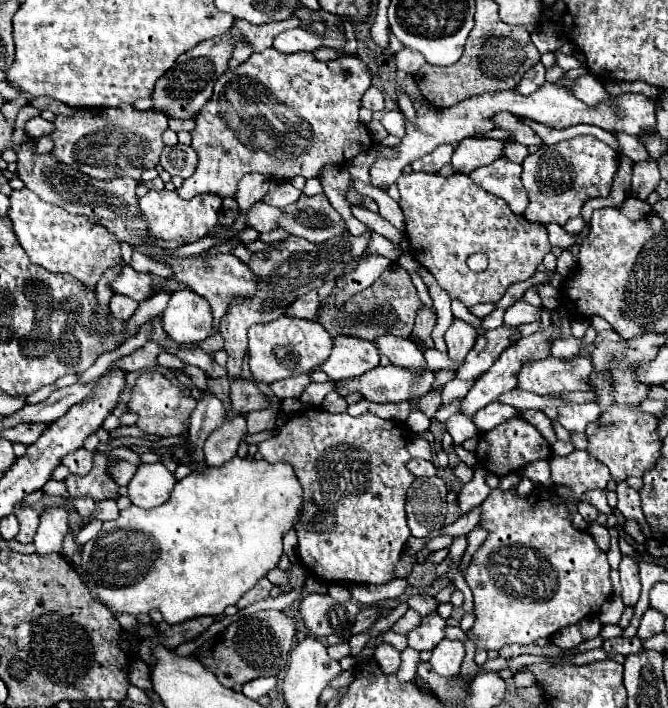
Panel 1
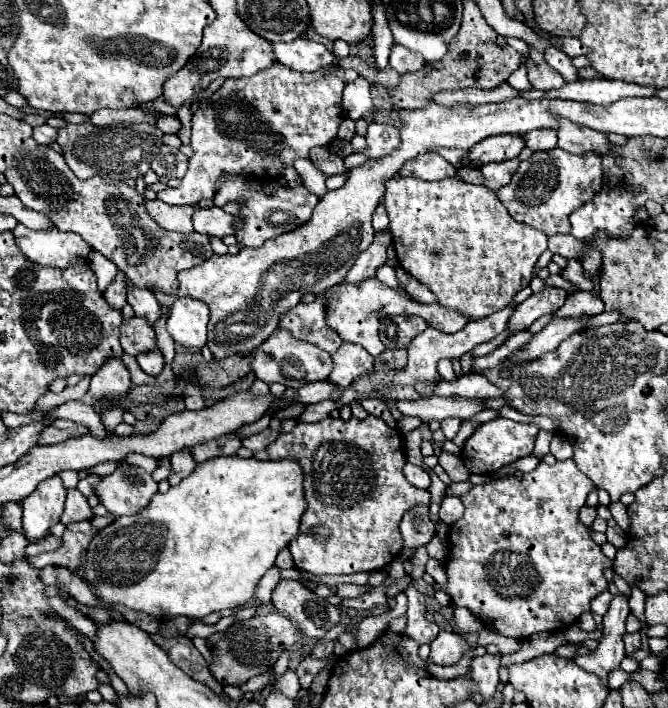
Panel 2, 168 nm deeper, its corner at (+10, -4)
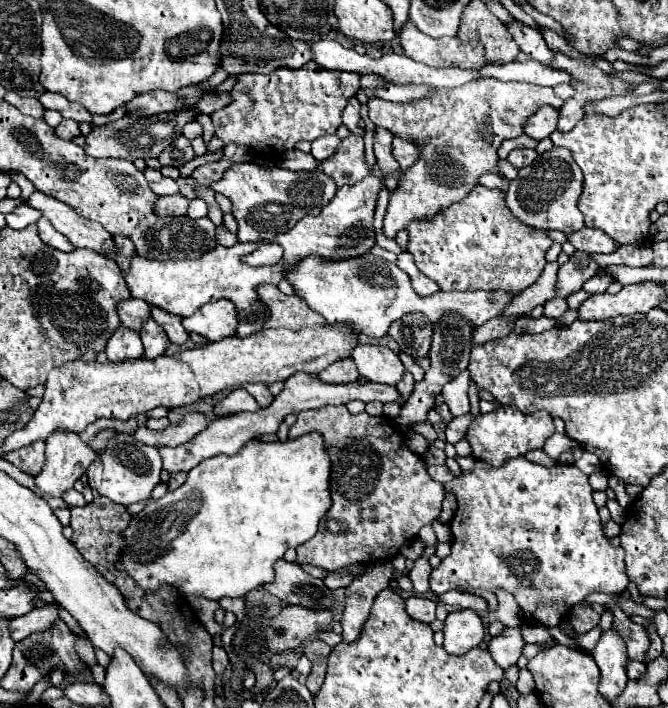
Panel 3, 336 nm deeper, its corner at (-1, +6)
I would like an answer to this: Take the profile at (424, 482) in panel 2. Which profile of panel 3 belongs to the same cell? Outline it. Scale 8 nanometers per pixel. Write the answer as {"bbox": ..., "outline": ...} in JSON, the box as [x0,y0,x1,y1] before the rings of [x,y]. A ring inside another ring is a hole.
{"bbox":[427,466,453,484],"outline":[[[427,466],[427,472],[429,472],[429,476],[431,476],[435,482],[439,482],[439,484],[447,484],[447,482],[451,482],[451,478],[453,478],[453,474],[449,472],[447,466]]]}

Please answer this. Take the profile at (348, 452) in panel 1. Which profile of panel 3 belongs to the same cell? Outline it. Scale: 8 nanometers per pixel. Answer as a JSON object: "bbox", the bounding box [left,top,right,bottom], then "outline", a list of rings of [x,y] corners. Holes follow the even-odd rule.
{"bbox":[289,406,445,570],"outline":[[[325,406],[299,412],[289,438],[321,432],[331,456],[331,508],[319,522],[319,532],[297,548],[297,564],[339,570],[351,564],[371,564],[399,554],[401,546],[441,514],[445,488],[431,480],[425,462],[405,444],[405,434],[387,416],[351,414],[347,406]]]}

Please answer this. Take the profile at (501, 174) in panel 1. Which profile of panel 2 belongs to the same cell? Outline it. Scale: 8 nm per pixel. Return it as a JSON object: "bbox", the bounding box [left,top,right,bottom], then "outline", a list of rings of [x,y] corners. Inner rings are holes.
{"bbox":[480,158,520,192],"outline":[[[512,158],[512,160],[504,160],[504,162],[490,162],[484,164],[480,170],[484,174],[484,186],[490,188],[492,192],[498,192],[502,186],[506,186],[512,178],[512,174],[518,170],[520,160]]]}

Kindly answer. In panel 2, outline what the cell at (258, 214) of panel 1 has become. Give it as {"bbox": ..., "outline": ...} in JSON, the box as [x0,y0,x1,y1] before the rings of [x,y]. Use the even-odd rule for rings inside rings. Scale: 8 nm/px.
{"bbox":[192,206,238,238],"outline":[[[206,206],[206,208],[196,208],[192,216],[192,224],[194,224],[194,230],[200,234],[224,238],[236,232],[238,218],[232,214],[226,214],[218,206]]]}

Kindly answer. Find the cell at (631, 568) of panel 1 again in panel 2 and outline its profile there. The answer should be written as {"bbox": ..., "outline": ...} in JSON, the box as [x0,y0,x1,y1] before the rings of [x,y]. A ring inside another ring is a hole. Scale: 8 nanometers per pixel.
{"bbox":[574,594,630,686],"outline":[[[616,594],[612,604],[610,604],[610,610],[604,616],[604,622],[602,622],[604,624],[602,640],[598,642],[598,648],[592,650],[588,656],[574,658],[574,662],[580,668],[600,676],[604,686],[608,686],[608,674],[612,670],[618,670],[622,658],[626,656],[624,654],[622,636],[626,632],[624,630],[624,622],[626,622],[628,614],[630,614],[628,598],[624,598],[622,594]]]}

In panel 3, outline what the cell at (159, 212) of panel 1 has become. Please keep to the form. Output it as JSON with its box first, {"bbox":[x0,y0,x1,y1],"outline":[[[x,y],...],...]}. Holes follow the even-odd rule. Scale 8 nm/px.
{"bbox":[157,194,189,216],"outline":[[[183,194],[161,196],[157,202],[157,210],[163,216],[185,216],[187,208],[189,208],[189,200]]]}

